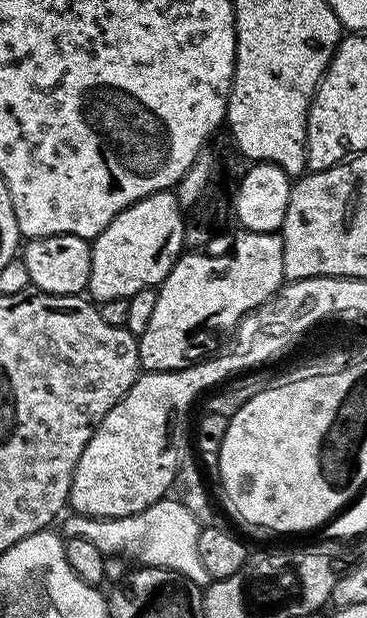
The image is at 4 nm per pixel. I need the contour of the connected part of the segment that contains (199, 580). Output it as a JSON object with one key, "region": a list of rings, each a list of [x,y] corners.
{"region":[[[164,497],[153,506],[146,507],[140,515],[120,519],[91,519],[87,515],[76,514],[72,514],[70,518],[66,534],[91,541],[107,557],[119,555],[122,551],[131,555],[136,551],[140,564],[176,571],[198,587],[206,588],[207,584],[212,582],[211,575],[205,573],[205,565],[201,565],[201,556],[197,554],[200,525],[185,503],[178,498]]]}

